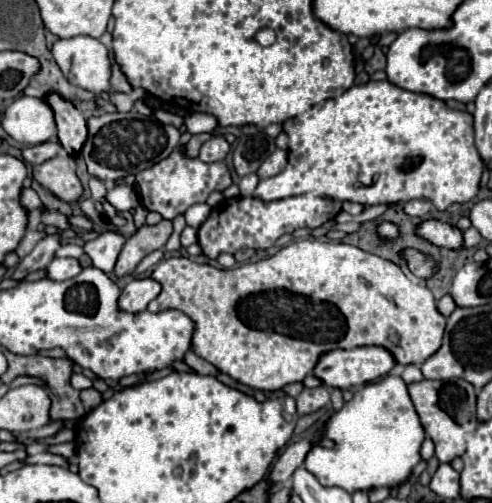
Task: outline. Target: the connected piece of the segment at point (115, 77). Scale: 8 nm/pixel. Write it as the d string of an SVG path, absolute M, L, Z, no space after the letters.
M110 49L110 61L112 61L112 79L110 79L110 93L130 93L132 85L128 83L126 75L122 73L120 65L114 59L114 51Z

